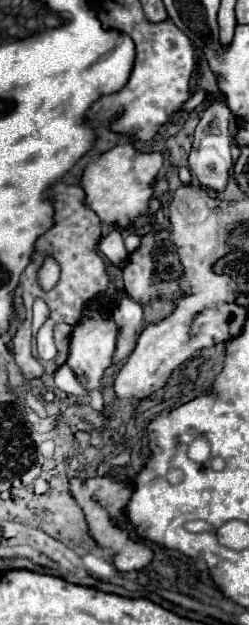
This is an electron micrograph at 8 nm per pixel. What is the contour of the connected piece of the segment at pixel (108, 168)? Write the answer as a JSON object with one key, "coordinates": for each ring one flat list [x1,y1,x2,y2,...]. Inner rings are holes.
{"coordinates":[[119,144,99,156,99,160,89,162,81,176,81,188,85,190,85,206,89,206,101,222,129,226,135,224,139,214,147,210,151,198,151,186,155,174,161,168,163,156,159,152,141,154,131,144]]}

